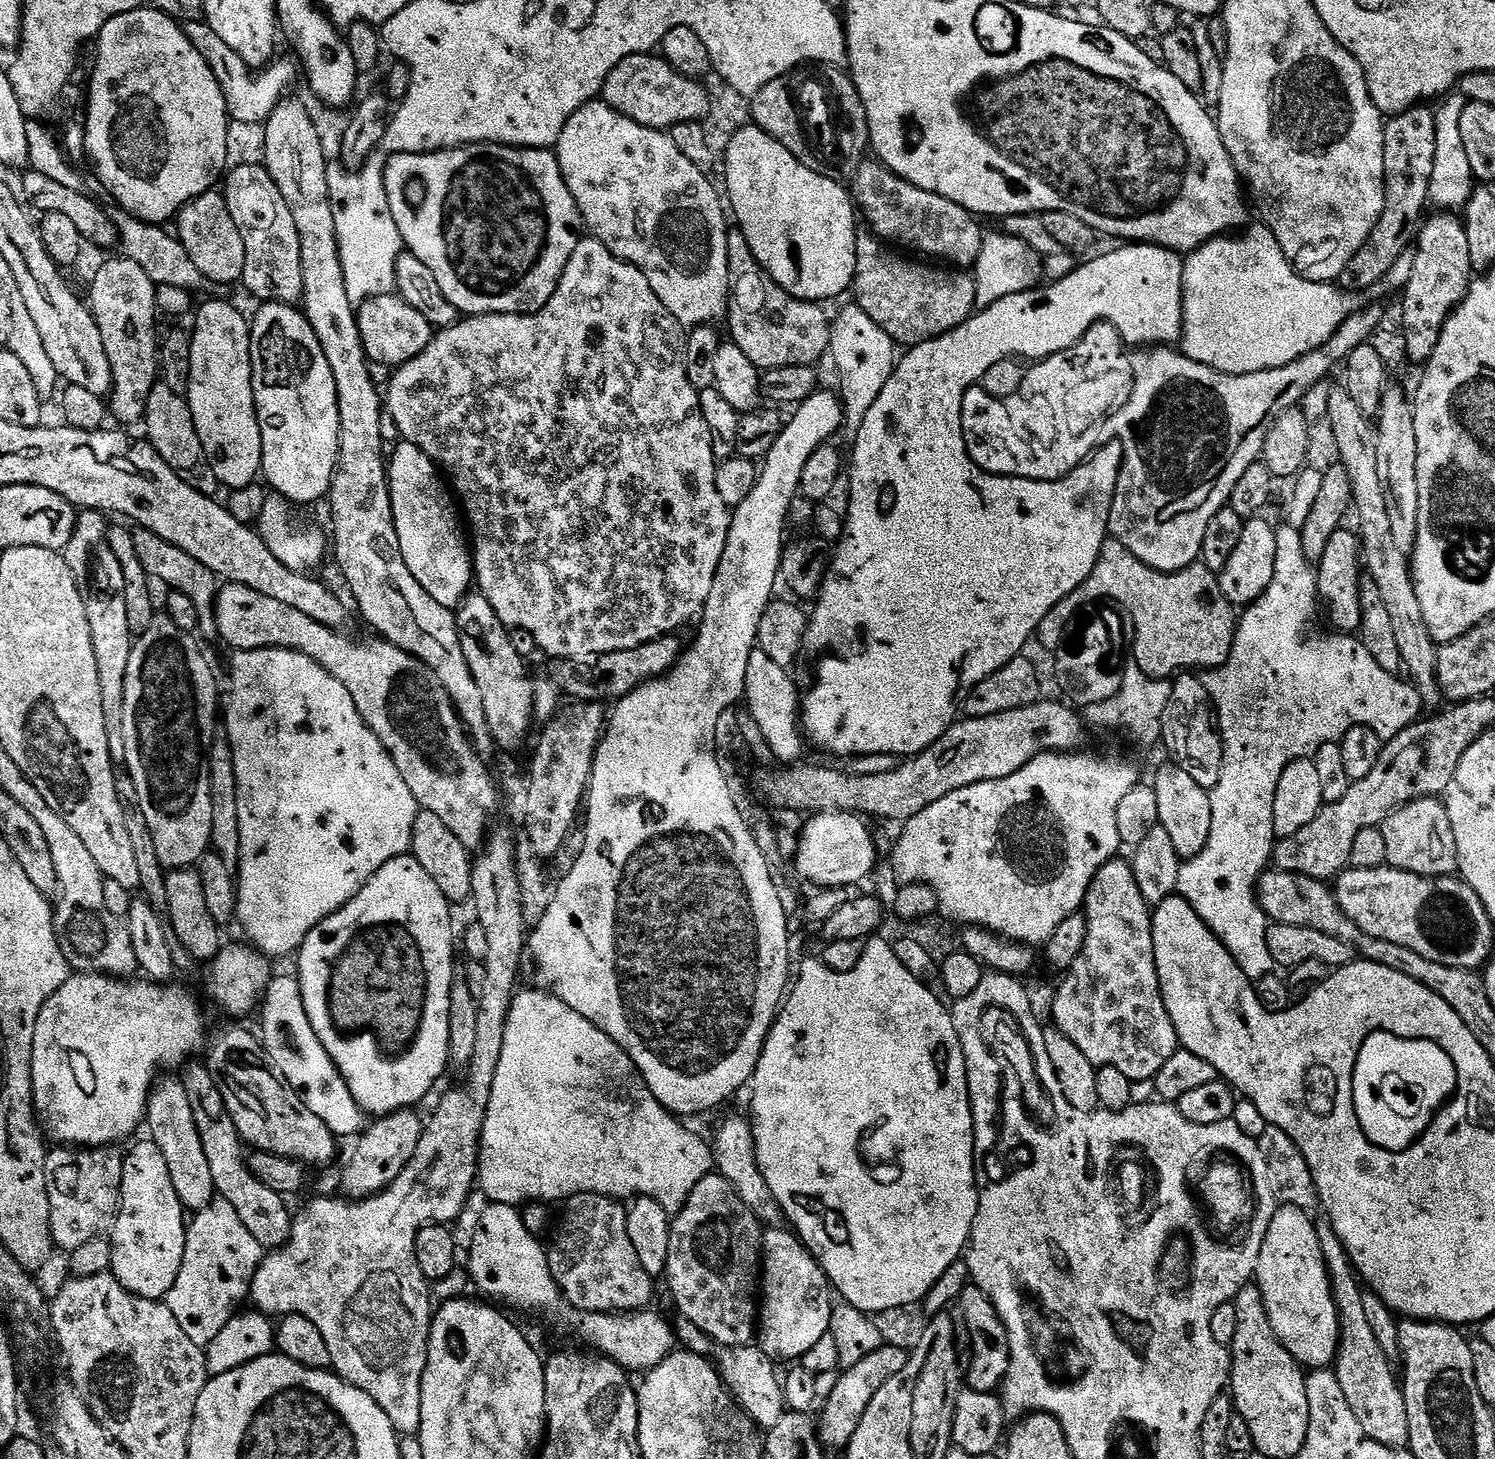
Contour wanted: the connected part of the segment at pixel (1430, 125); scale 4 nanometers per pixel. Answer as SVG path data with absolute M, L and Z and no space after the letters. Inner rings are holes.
M1417 106L1391 117L1384 126L1384 205L1378 226L1366 238L1362 250L1342 270L1339 287L1359 294L1375 284L1383 285L1390 270L1404 252L1413 247L1425 219L1424 207L1429 207L1428 191L1434 174L1436 149L1436 114L1431 107Z

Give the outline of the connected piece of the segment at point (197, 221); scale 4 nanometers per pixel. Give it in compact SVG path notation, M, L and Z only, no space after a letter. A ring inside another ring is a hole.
M216 190L205 192L181 210L178 237L208 282L232 284L243 277L244 269L248 267L248 254L244 235L230 214L228 201L218 193Z

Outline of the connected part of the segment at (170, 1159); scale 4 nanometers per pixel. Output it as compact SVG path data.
M183 1079L168 1080L155 1089L146 1113L146 1128L149 1128L151 1140L162 1150L166 1157L166 1167L170 1169L170 1178L174 1182L174 1190L181 1204L189 1213L195 1214L203 1210L207 1204L217 1199L214 1177L210 1174L210 1162L206 1162L206 1150L202 1150L202 1138L198 1138L198 1122L194 1122L194 1110L190 1110L190 1098L184 1089Z

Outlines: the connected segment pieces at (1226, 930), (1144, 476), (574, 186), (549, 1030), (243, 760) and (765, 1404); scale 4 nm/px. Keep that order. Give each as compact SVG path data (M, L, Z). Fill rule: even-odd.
M1287 522L1281 524L1282 526L1279 525L1276 528L1278 550L1274 557L1274 582L1270 582L1270 586L1266 590L1266 594L1262 594L1262 598L1258 598L1243 609L1236 625L1236 636L1232 640L1232 653L1228 661L1220 668L1205 671L1202 676L1204 685L1208 688L1208 696L1212 700L1212 706L1216 709L1220 737L1224 743L1224 757L1222 758L1220 786L1215 789L1212 809L1210 810L1210 838L1206 838L1206 846L1202 848L1202 854L1198 854L1192 860L1183 861L1178 889L1178 895L1186 902L1190 902L1190 906L1194 906L1194 914L1198 914L1198 918L1202 918L1202 922L1206 922L1206 926L1210 926L1210 930L1222 942L1222 946L1226 946L1226 950L1230 950L1230 954L1234 958L1234 962L1238 962L1242 974L1246 974L1246 978L1253 982L1261 980L1263 976L1273 975L1277 971L1274 958L1270 958L1270 946L1266 946L1266 934L1268 933L1270 921L1260 905L1258 885L1261 876L1273 863L1274 849L1278 843L1278 837L1274 830L1274 790L1278 790L1278 778L1282 778L1282 774L1286 770L1286 766L1290 766L1290 762L1315 757L1316 752L1322 746L1337 743L1354 726L1361 724L1367 728L1372 728L1374 734L1378 734L1381 740L1387 742L1394 739L1398 734L1402 734L1402 730L1406 730L1411 724L1415 724L1422 716L1422 712L1420 712L1422 701L1420 695L1416 693L1415 687L1403 679L1400 681L1401 677L1399 675L1382 670L1382 666L1378 666L1378 662L1374 662L1370 650L1366 650L1366 646L1360 639L1352 634L1333 634L1331 631L1328 631L1329 633L1319 632L1316 629L1318 572L1313 561L1308 560L1302 550L1302 534L1299 527Z
M1364 308L1361 312L1360 309L1353 311L1352 315L1345 318L1342 326L1321 348L1316 348L1310 354L1306 354L1302 358L1298 358L1281 368L1267 368L1261 372L1238 374L1237 376L1219 372L1202 362L1194 362L1190 357L1185 356L1183 351L1177 350L1172 346L1152 346L1147 350L1137 351L1140 353L1137 356L1135 353L1131 357L1132 393L1126 402L1126 406L1119 408L1114 416L1114 420L1116 419L1116 432L1114 432L1114 436L1115 439L1122 442L1122 446L1124 447L1124 461L1122 462L1122 470L1118 474L1118 486L1116 487L1114 502L1110 510L1108 531L1111 539L1122 542L1122 546L1126 546L1126 550L1130 550L1130 554L1134 554L1142 562L1146 562L1151 568L1156 569L1157 572L1181 572L1183 568L1189 568L1190 565L1197 563L1201 559L1206 526L1213 521L1214 514L1218 514L1231 501L1234 486L1238 486L1238 478L1242 478L1242 474L1246 474L1246 470L1250 470L1250 466L1254 466L1263 457L1268 425L1273 417L1281 412L1285 412L1288 408L1297 407L1307 397L1309 392L1319 389L1323 385L1320 383L1335 368L1337 371L1338 365L1347 360L1354 349L1369 343L1373 339L1372 335L1375 334L1376 327L1383 320L1384 312L1380 308Z
M597 98L588 104L583 104L568 119L559 142L554 146L554 151L556 161L560 163L566 186L570 190L570 194L574 194L574 202L578 206L580 217L584 219L584 228L587 231L592 231L589 233L595 239L601 240L615 256L644 271L646 282L650 282L650 290L654 290L654 294L658 294L658 302L662 302L662 306L666 306L666 310L670 310L670 314L674 314L674 318L679 324L712 326L717 323L715 320L723 321L727 317L730 299L730 273L728 259L726 258L726 242L728 241L730 220L726 215L726 204L721 193L719 196L716 193L715 186L708 181L710 179L709 173L698 170L698 166L694 166L694 162L690 162L690 158L686 158L686 154L682 154L682 150L678 150L678 146L674 146L671 135L667 131L642 126L638 122L634 122L629 116L618 114L618 110L614 110L609 104L605 104L603 99Z
M539 990L540 992L524 992L521 991L516 999L512 1002L512 1010L508 1015L506 1024L506 1038L502 1044L502 1058L498 1060L498 1074L494 1074L494 1086L490 1094L490 1102L486 1110L486 1118L484 1119L484 1129L480 1135L480 1163L478 1165L478 1188L484 1191L485 1201L494 1204L510 1204L513 1206L527 1206L533 1202L549 1202L548 1200L557 1200L563 1202L570 1196L578 1194L602 1194L603 1196L611 1196L613 1198L635 1198L645 1196L654 1202L658 1202L658 1206L662 1206L662 1210L666 1210L669 1214L679 1214L684 1210L684 1203L690 1198L690 1194L694 1190L694 1186L698 1186L698 1182L702 1182L702 1178L713 1175L714 1172L714 1148L711 1143L708 1144L696 1132L691 1132L687 1128L683 1119L677 1118L671 1112L667 1112L662 1106L662 1102L658 1102L658 1098L654 1098L654 1094L650 1090L650 1086L646 1086L646 1082L642 1078L642 1074L638 1070L638 1066L630 1058L630 1054L626 1054L626 1050L622 1050L622 1046L618 1046L614 1042L614 1038L607 1036L602 1030L598 1030L598 1026L594 1026L594 1022L590 1022L586 1018L582 1018L582 1014L578 1014L578 1010L570 1010L570 1006L566 1006L566 1002L562 1002L559 996L553 996L547 990Z
M263 648L262 650L246 650L236 652L232 662L232 725L228 728L228 736L232 739L230 759L236 768L236 785L240 791L240 862L238 865L238 899L236 916L238 924L244 927L251 943L257 949L292 948L300 949L304 940L339 908L345 908L358 893L363 890L368 879L386 862L396 856L405 855L412 847L412 831L417 814L422 811L420 803L406 786L406 778L394 764L394 758L382 746L370 726L354 706L354 698L350 698L350 690L334 678L314 658L301 652L289 652L286 648Z
M679 1317L675 1321L674 1331L679 1345L685 1350L699 1356L707 1356L717 1366L717 1372L725 1388L732 1393L733 1399L745 1413L755 1421L761 1431L767 1432L778 1424L786 1411L783 1383L776 1372L777 1365L756 1344L746 1344L736 1347L726 1347L715 1342L702 1332L690 1320Z

